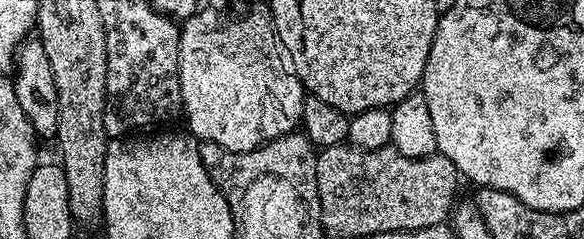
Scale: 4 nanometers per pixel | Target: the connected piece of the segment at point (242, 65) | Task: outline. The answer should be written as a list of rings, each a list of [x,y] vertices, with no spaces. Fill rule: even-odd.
[[[282,42],[278,46],[268,46],[268,52],[254,52],[254,54],[246,52],[246,56],[214,56],[214,52],[202,52],[202,44],[178,44],[178,79],[182,93],[184,119],[186,118],[187,124],[190,125],[188,127],[189,133],[203,142],[220,144],[220,148],[224,148],[228,152],[248,152],[257,146],[263,146],[264,143],[272,141],[273,138],[295,133],[302,121],[304,100],[308,96],[302,81],[298,78],[296,68],[292,64],[292,56],[288,56],[288,48],[284,48]]]

